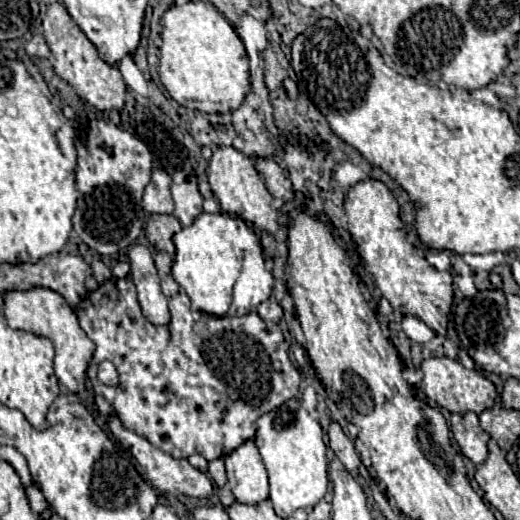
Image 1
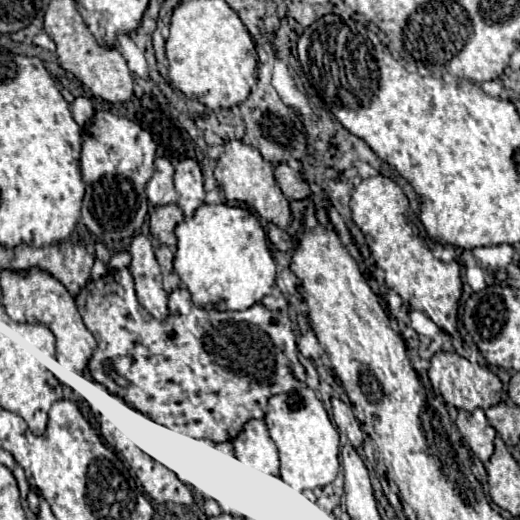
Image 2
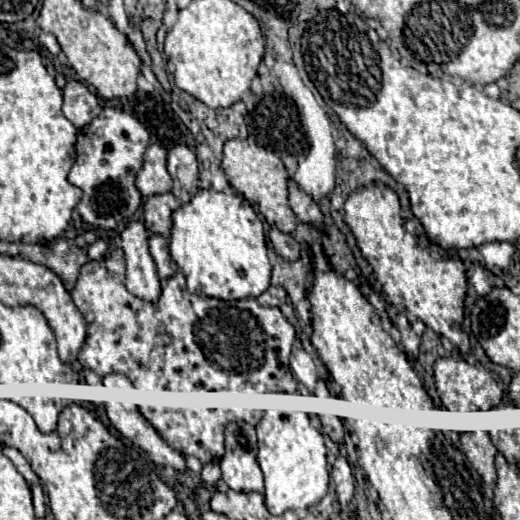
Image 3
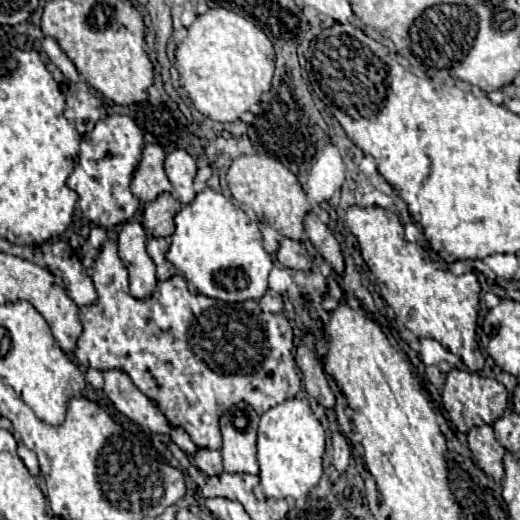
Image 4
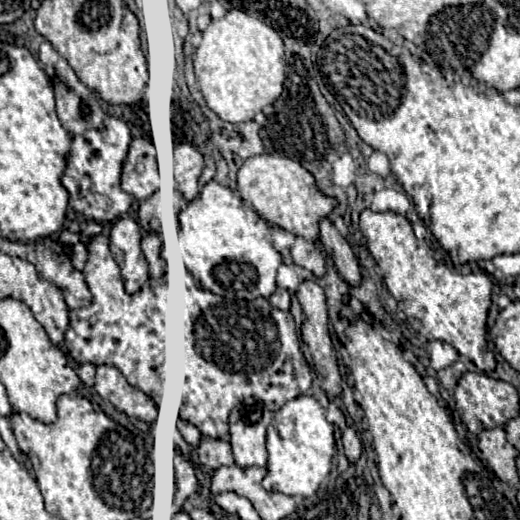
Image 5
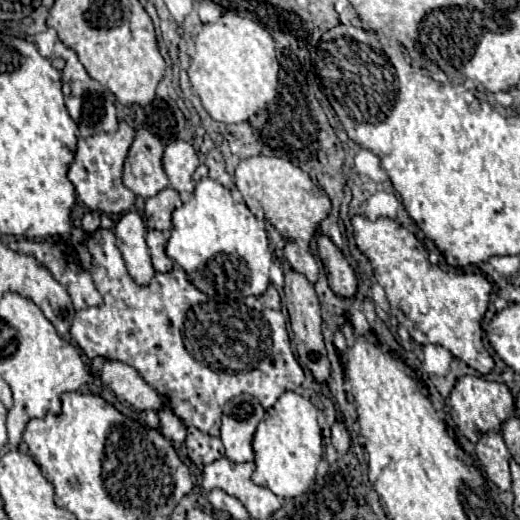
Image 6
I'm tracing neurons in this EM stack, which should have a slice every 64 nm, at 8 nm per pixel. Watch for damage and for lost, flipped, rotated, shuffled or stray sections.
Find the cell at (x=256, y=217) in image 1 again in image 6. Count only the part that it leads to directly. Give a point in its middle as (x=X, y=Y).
(x=295, y=206)

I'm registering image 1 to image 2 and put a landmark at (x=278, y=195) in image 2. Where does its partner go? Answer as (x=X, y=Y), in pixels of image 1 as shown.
(x=273, y=202)

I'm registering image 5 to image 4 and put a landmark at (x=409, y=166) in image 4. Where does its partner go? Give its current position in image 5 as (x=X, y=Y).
(x=419, y=165)

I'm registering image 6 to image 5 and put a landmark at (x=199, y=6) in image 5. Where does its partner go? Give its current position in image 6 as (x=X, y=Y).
(x=187, y=7)

